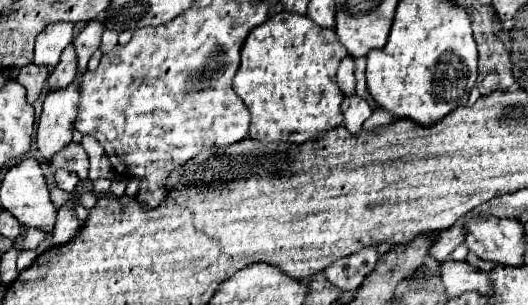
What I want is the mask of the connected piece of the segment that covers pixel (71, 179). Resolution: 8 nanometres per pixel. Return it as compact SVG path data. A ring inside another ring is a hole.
M56 171L56 185L66 191L66 193L72 193L74 187L78 183L78 175L74 173L68 173L68 171Z

